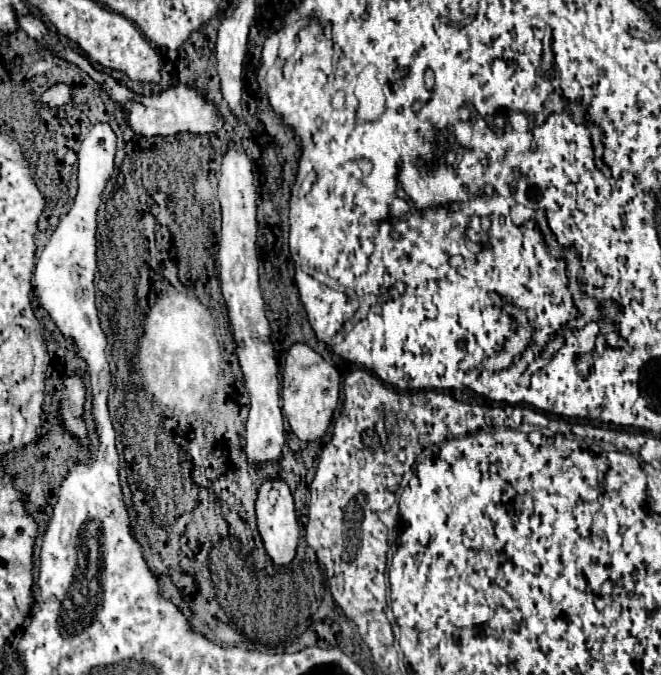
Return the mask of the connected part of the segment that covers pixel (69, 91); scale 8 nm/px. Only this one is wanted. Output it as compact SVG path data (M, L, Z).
M57 82L53 86L49 86L43 94L41 94L41 102L53 110L59 110L67 104L71 104L73 100L73 86L65 84L65 82Z

